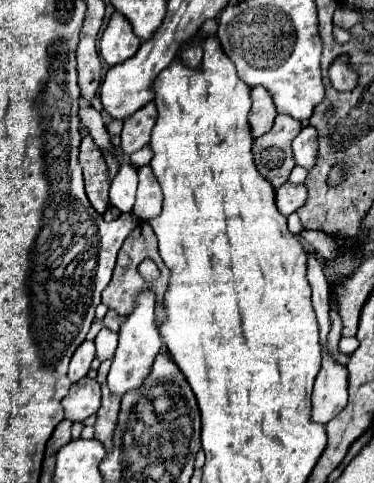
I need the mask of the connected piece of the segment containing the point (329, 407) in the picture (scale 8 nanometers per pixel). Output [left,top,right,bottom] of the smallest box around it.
[312,350,348,424]

